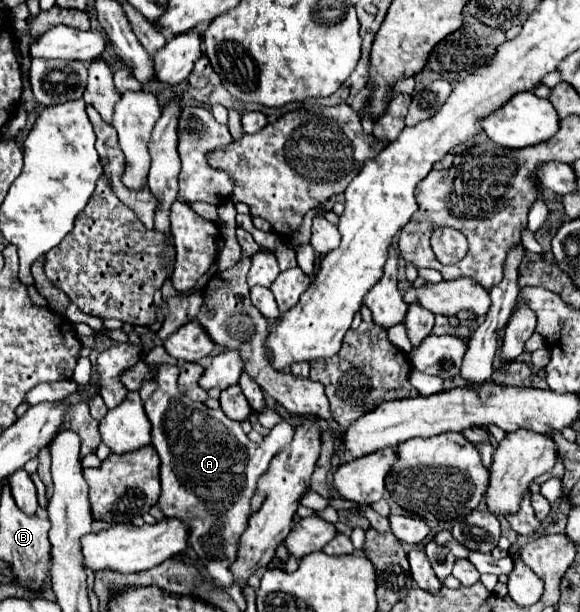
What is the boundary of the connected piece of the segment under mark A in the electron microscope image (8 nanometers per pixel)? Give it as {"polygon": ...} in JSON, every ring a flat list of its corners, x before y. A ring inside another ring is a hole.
{"polygon":[[160,365,158,367,158,389,144,401,146,415,152,423,152,445,156,453,160,455,160,477,162,477,162,495,160,495,160,507,166,517,180,519,188,527,188,541,194,547,200,561,206,565,208,573,214,577,214,581,228,589,234,583,234,575,230,571,230,565,234,563,238,555,238,541,242,537,244,525,248,523,252,515,252,497,258,487,258,479,262,473,270,467,274,455,282,451,282,447,290,445,290,439,294,437,294,427,285,420,277,424,262,443,252,443,246,433,242,431,238,421,228,419,220,409,208,409,202,401,192,401,188,395,182,395,176,385,180,369,176,365]]}

